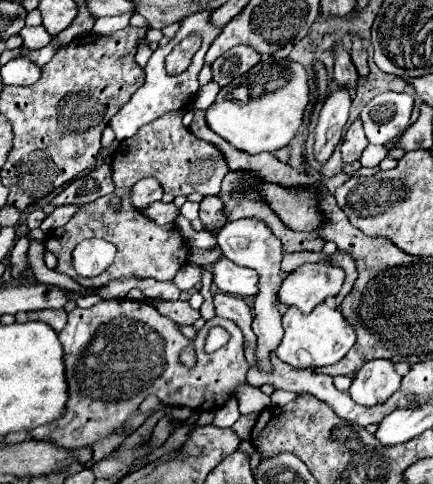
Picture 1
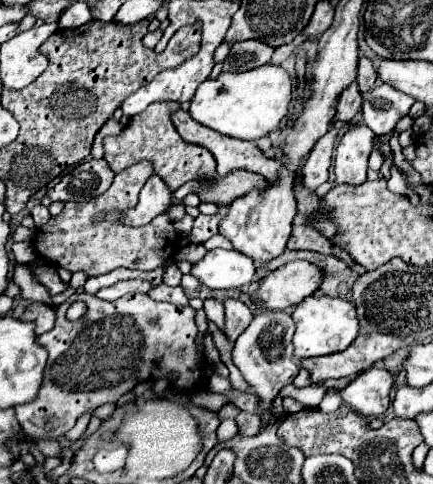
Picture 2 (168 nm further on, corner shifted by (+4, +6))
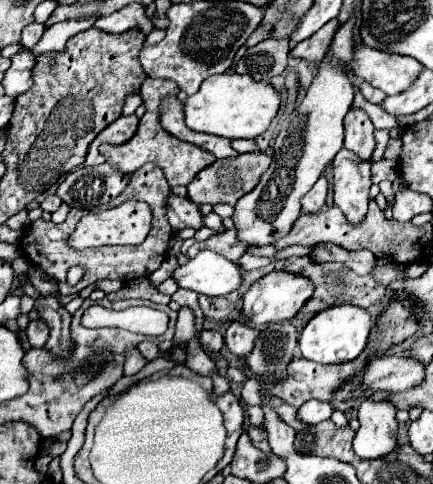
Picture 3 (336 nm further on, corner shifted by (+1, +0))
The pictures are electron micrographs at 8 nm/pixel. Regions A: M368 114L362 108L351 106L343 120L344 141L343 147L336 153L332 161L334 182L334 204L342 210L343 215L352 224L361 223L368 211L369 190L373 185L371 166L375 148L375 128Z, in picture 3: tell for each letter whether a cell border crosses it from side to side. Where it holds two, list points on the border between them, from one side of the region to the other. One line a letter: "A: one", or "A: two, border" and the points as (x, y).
A: two, border (343, 147), (355, 151), (364, 159), (370, 160)

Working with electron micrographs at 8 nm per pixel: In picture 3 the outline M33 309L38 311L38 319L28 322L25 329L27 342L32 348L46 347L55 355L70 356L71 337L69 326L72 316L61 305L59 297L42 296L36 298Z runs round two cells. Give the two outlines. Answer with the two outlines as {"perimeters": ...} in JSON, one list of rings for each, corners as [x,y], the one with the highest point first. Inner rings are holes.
{"perimeters":[[[[40,295],[35,299],[33,309],[38,311],[39,317],[49,329],[46,349],[55,355],[70,356],[72,349],[69,326],[72,316],[61,305],[59,297]]],[[[38,317],[38,319],[28,322],[24,333],[27,336],[28,344],[32,348],[42,348],[48,341],[49,329],[46,322]]]]}

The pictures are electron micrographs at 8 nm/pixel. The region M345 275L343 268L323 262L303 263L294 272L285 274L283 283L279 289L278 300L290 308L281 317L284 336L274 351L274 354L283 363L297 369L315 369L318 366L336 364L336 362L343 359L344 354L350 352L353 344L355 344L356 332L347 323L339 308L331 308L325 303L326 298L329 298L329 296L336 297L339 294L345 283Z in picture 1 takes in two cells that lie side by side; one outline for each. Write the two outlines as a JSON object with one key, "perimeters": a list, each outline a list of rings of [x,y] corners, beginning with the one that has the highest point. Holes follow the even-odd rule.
{"perimeters":[[[[323,262],[303,263],[294,272],[285,274],[278,300],[296,306],[302,314],[312,310],[326,298],[336,297],[345,283],[345,270]]],[[[325,302],[318,304],[308,314],[302,314],[296,306],[290,306],[281,317],[281,325],[284,336],[274,354],[292,368],[315,369],[318,366],[336,364],[355,344],[356,332],[347,323],[340,309],[331,308]]]]}

